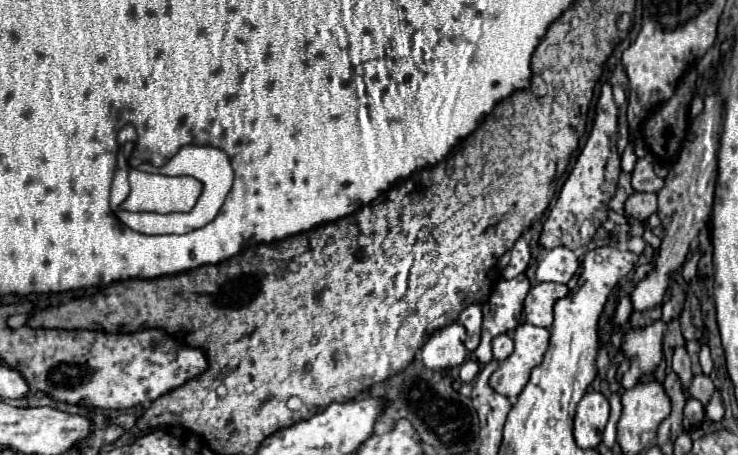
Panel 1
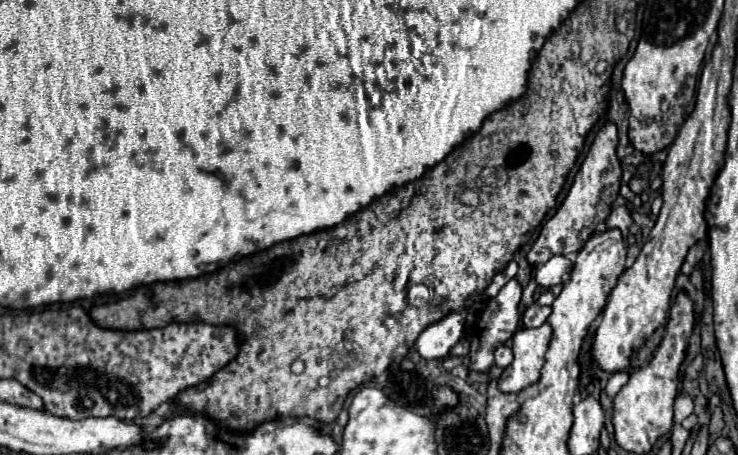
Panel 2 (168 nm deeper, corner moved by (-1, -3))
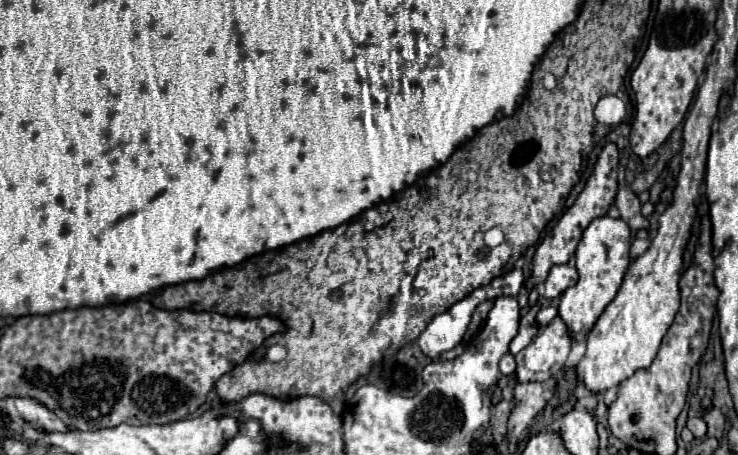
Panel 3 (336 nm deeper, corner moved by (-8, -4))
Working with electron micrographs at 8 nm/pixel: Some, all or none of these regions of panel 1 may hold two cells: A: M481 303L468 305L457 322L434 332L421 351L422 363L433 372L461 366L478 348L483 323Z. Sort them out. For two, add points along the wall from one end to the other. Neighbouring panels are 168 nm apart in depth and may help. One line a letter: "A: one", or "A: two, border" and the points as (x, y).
A: two, border (457, 320), (465, 329), (464, 347), (468, 355)

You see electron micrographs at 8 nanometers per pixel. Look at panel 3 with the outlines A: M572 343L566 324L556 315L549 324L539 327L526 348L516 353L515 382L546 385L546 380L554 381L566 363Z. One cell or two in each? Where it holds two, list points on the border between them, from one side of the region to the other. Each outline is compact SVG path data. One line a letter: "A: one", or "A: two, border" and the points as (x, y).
A: one

